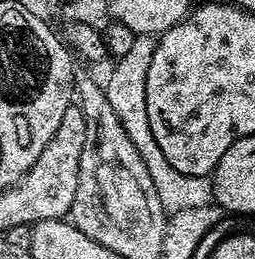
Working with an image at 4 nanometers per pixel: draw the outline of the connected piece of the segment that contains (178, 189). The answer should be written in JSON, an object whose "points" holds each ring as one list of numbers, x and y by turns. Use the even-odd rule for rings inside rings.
{"points":[[139,33,135,36,132,47,128,51,128,55,124,55,121,59,115,60,114,70,110,73,110,78,104,81,104,88,108,102,116,115,119,116,120,123,123,124,124,131,128,133,128,138,132,139,137,151,143,157,144,163,148,167,148,172,152,177,152,181,156,185,156,191,159,192,160,203,167,214,180,212,184,208,200,208,205,210,207,204,212,201,212,181,210,177,189,177,180,171,176,171,176,167,172,167,172,163,168,163,168,159,164,159,164,151,160,151,160,147,156,144,156,139,152,135,152,127,148,127,148,103,146,102,146,84,148,83,148,66,152,64,152,51,154,50,155,38,149,33]]}

